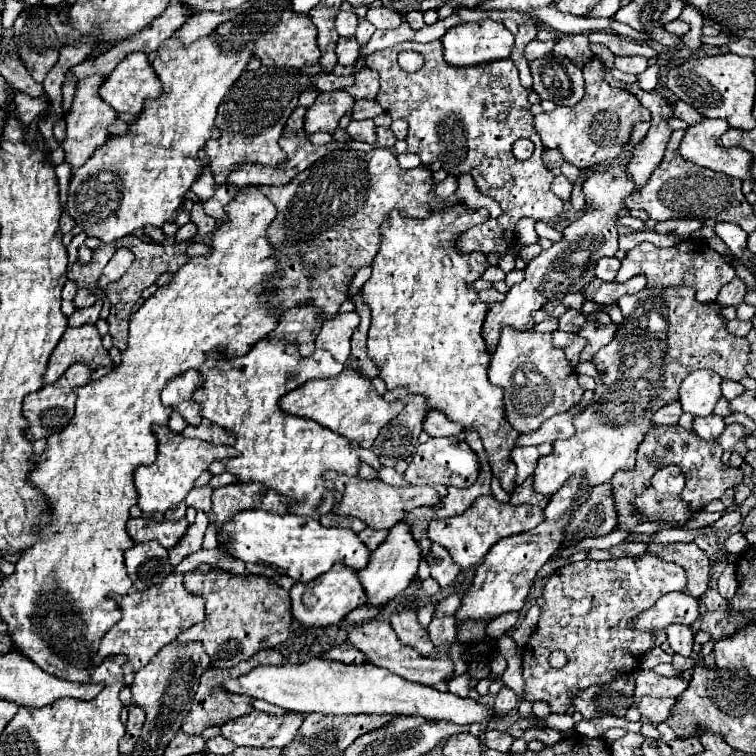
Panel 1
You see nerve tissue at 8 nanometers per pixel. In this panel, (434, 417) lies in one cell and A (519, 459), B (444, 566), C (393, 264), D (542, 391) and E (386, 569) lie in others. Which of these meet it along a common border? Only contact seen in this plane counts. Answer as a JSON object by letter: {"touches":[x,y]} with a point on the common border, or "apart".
{"A":"apart","B":"apart","C":{"touches":[448,419]},"D":"apart","E":"apart"}

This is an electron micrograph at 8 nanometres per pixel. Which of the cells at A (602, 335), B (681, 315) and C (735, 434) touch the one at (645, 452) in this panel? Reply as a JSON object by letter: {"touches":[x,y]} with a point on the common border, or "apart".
{"A":"apart","B":{"touches":[635,456]},"C":{"touches":[720,445]}}

